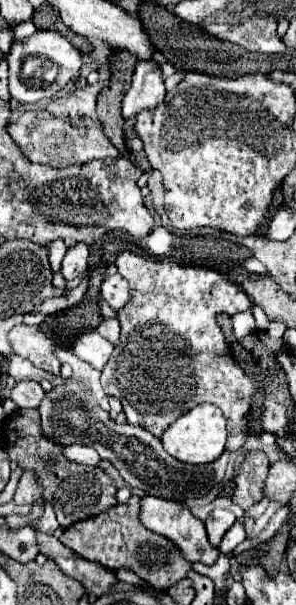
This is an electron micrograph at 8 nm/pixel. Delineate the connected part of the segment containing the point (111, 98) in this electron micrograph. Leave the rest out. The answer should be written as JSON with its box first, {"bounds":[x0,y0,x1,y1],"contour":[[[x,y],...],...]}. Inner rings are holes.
{"bounds":[96,51,136,155],"contour":[[[114,51],[112,63],[114,63],[114,73],[112,73],[110,83],[106,87],[102,87],[102,91],[98,95],[96,111],[98,111],[98,119],[102,123],[104,135],[124,155],[126,145],[124,145],[124,131],[122,131],[124,119],[120,117],[120,103],[122,103],[128,87],[130,87],[136,59],[128,57],[128,53],[116,53]]]}

